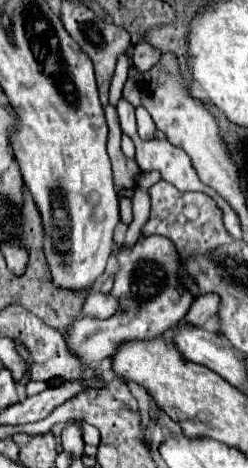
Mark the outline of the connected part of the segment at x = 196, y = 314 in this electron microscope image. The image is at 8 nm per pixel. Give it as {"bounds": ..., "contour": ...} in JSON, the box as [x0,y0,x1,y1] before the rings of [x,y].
{"bounds":[186,294,220,328],"contour":[[[204,294],[192,302],[186,318],[192,318],[192,326],[202,328],[204,322],[218,312],[218,304],[220,304],[220,298],[216,294]]]}

